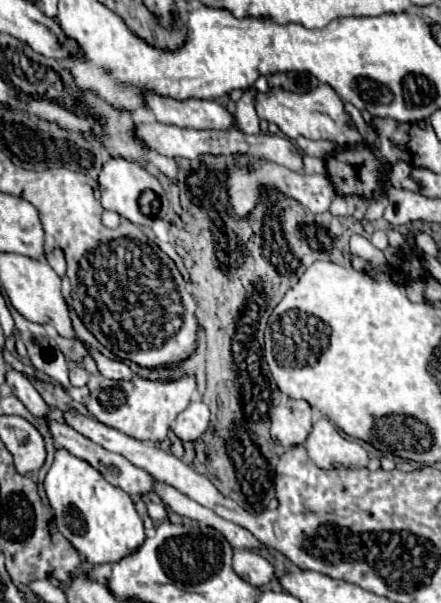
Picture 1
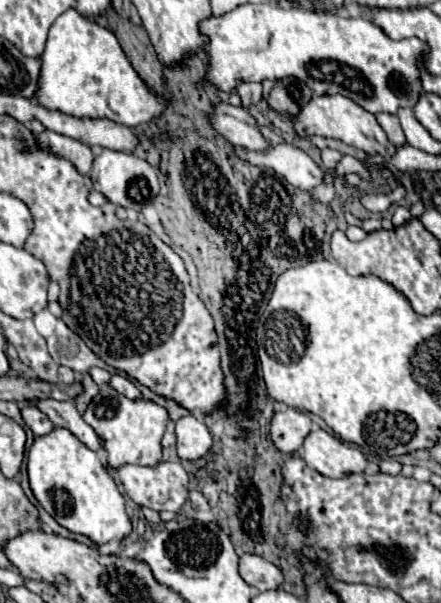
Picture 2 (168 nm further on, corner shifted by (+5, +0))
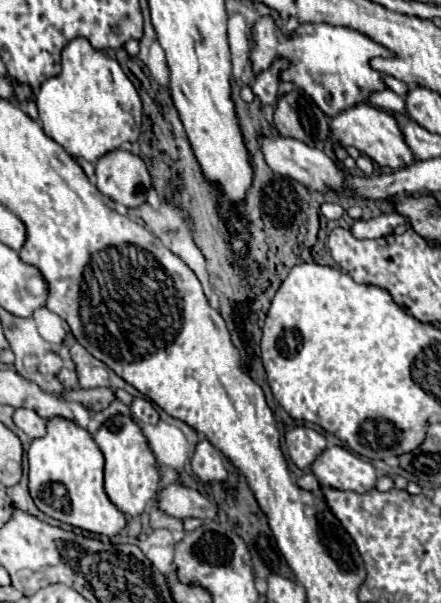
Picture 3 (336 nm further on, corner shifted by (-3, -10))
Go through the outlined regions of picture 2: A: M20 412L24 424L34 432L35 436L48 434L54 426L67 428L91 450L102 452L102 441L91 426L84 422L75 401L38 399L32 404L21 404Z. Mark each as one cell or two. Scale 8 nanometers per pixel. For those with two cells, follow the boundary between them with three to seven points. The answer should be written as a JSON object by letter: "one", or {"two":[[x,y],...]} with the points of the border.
{"A":{"two":[[32,404],[44,414],[54,425]]}}

